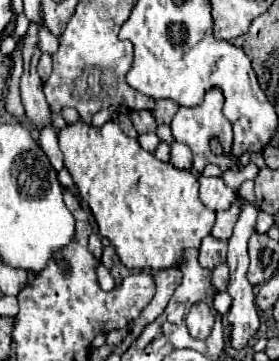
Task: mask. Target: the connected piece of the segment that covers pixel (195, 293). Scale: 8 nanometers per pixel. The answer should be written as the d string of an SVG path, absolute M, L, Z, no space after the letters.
M186 249L180 261L180 271L182 271L182 283L174 295L178 295L178 299L186 305L194 305L198 301L212 303L216 293L210 285L210 269L200 267L198 249Z

